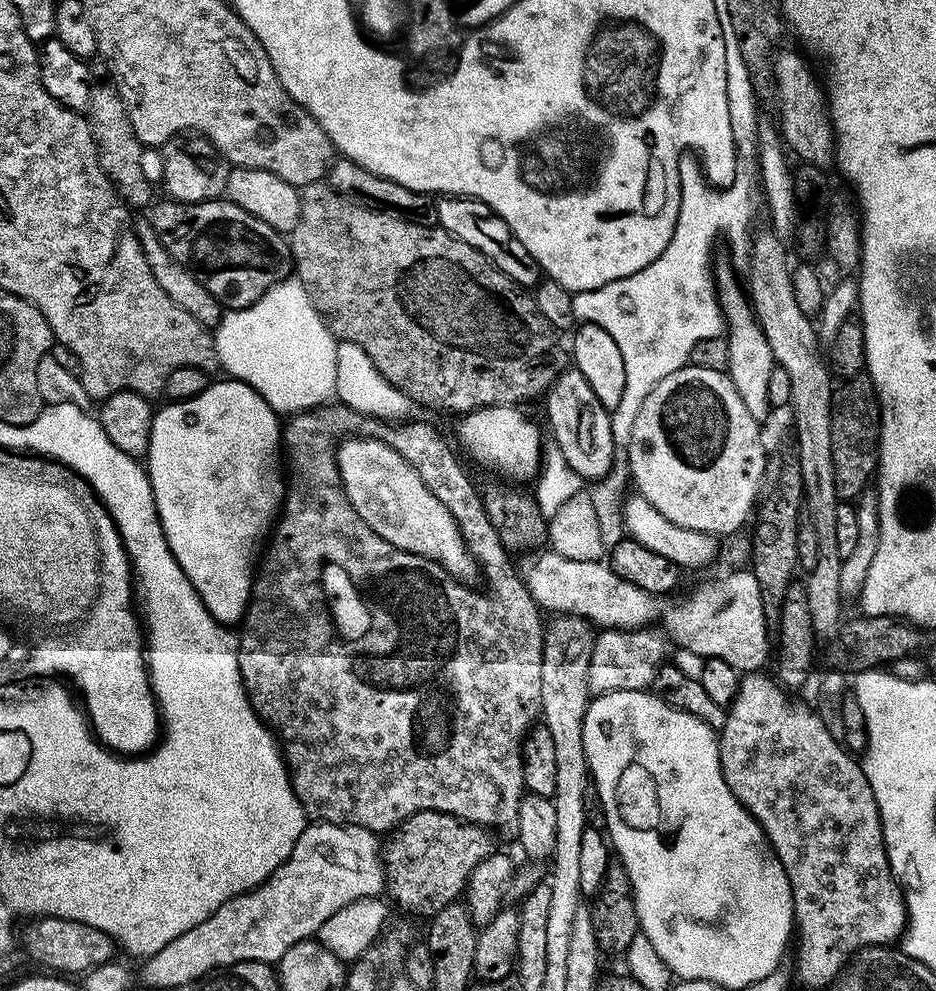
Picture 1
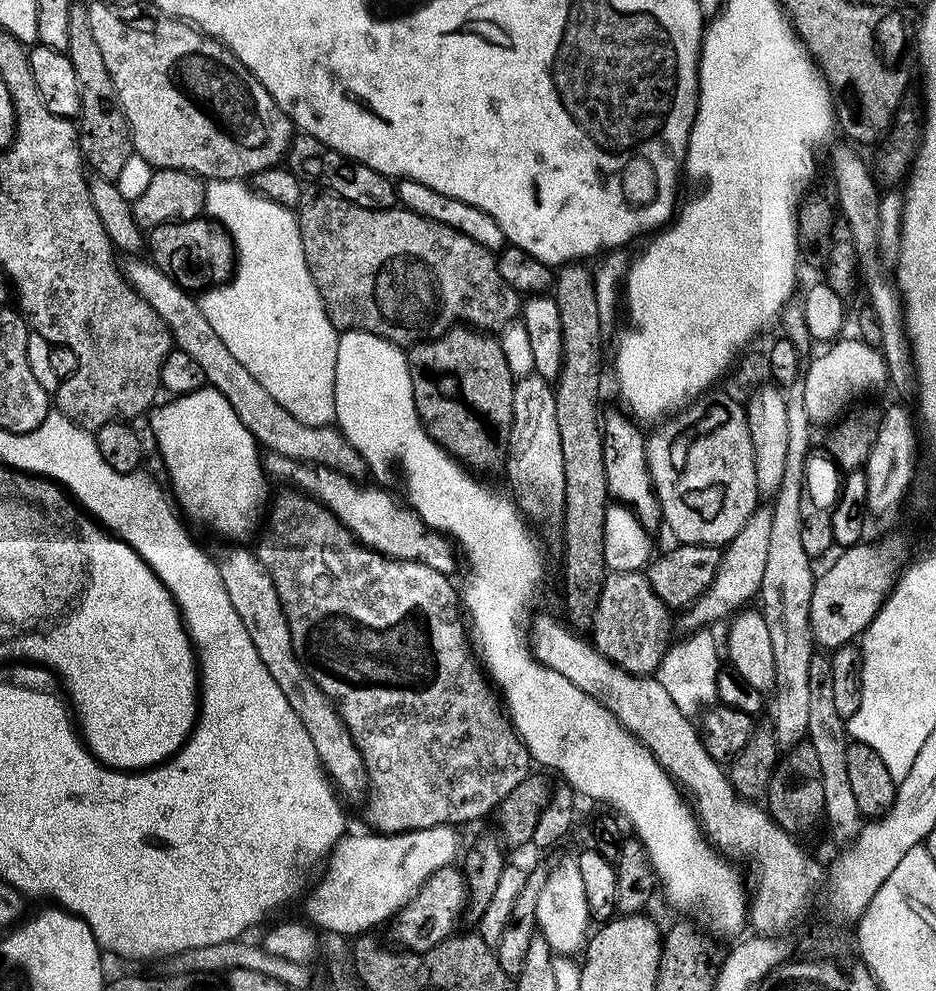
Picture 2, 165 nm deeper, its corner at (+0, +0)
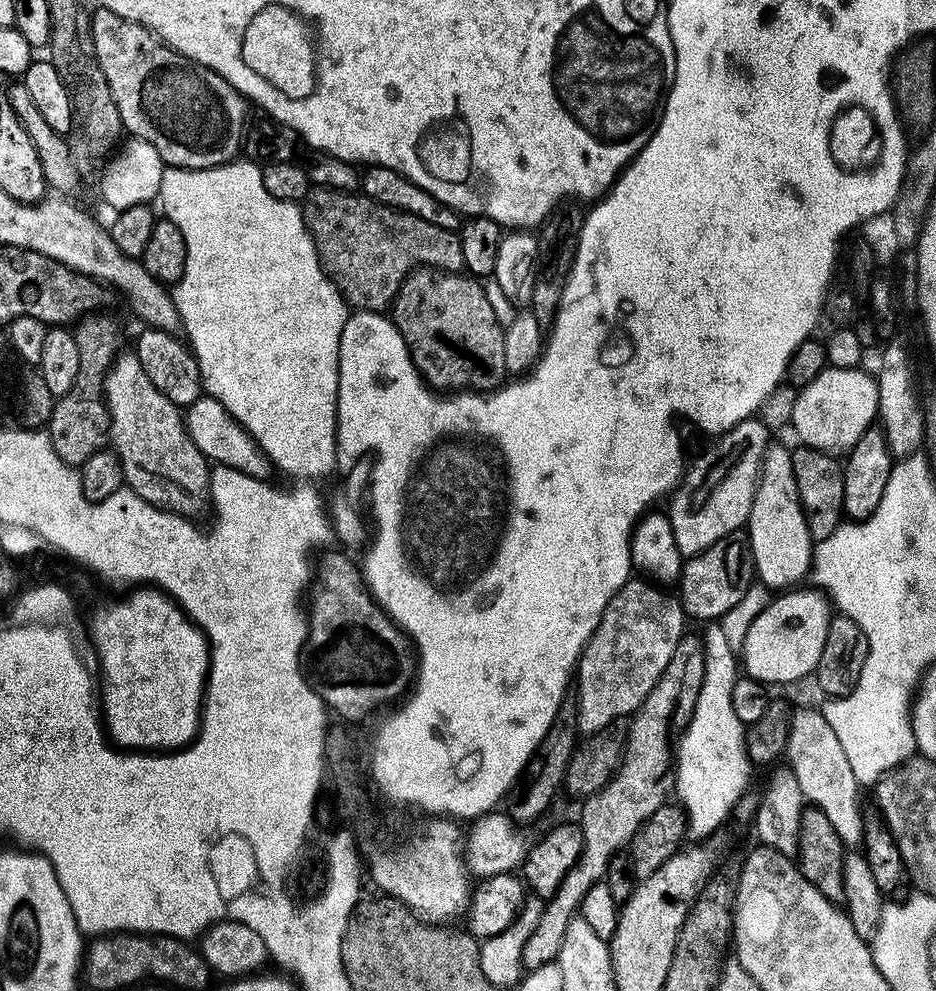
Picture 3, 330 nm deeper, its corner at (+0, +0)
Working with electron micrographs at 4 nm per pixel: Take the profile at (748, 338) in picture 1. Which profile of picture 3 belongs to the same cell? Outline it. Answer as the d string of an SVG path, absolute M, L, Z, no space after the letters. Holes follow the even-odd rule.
M776 442L769 443L762 458L760 480L746 525L746 539L752 553L755 579L768 589L791 589L803 581L800 580L803 576L805 579L809 575L814 541L806 526L800 495L796 493L792 452Z

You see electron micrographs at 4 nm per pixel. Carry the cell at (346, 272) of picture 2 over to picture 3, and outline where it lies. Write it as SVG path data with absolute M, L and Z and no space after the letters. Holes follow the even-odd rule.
M313 187L302 201L302 211L304 225L312 236L324 272L353 309L383 313L396 299L396 291L408 273L421 266L441 272L465 271L460 236L453 229L426 222L414 214L387 208L369 196L338 192L335 188Z

